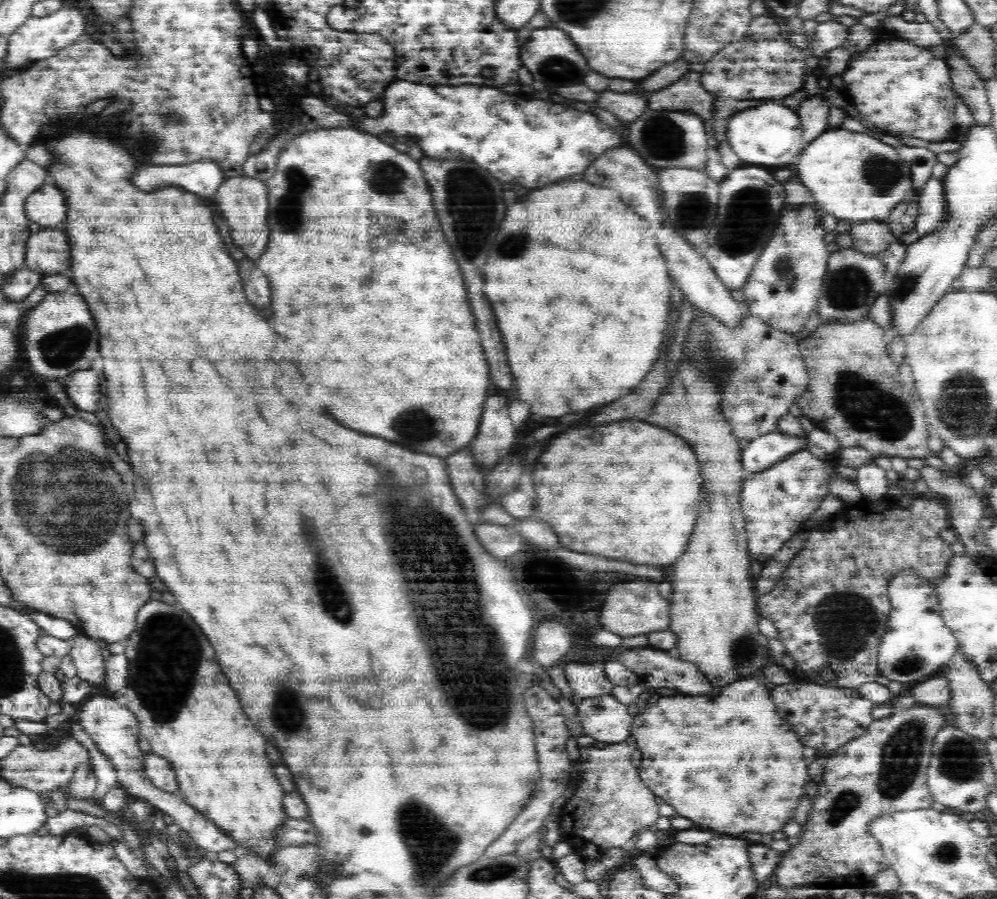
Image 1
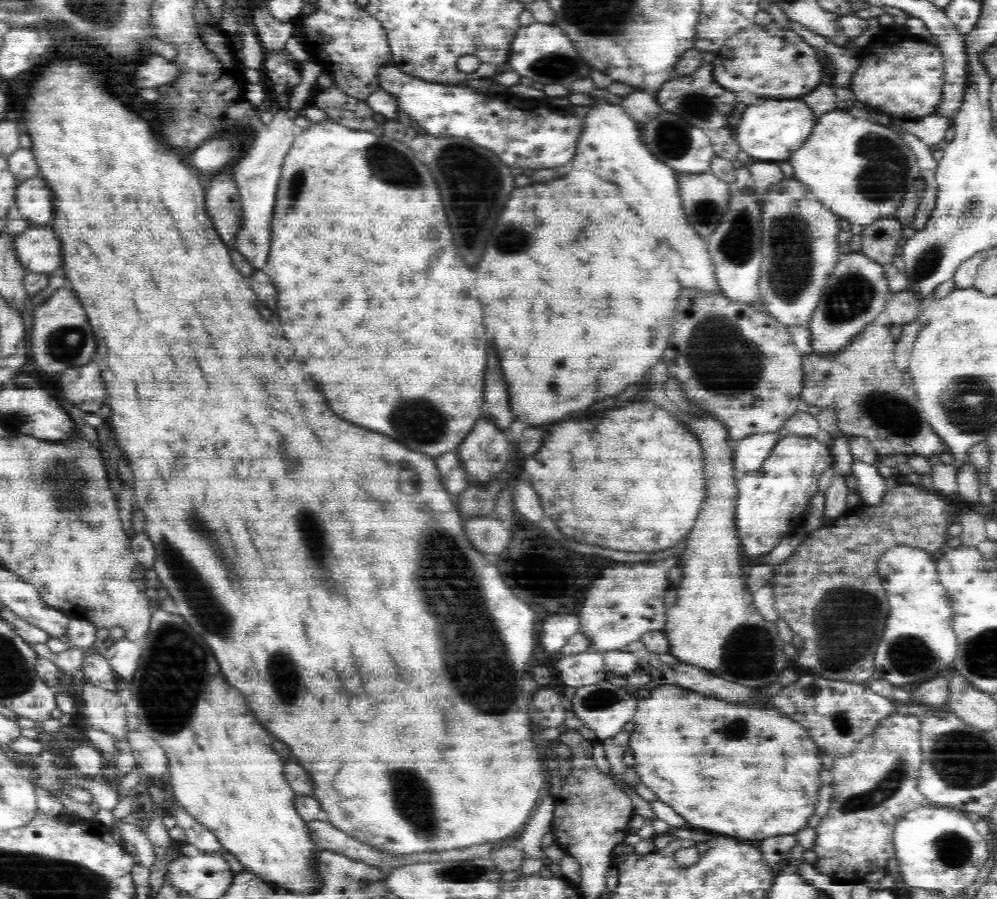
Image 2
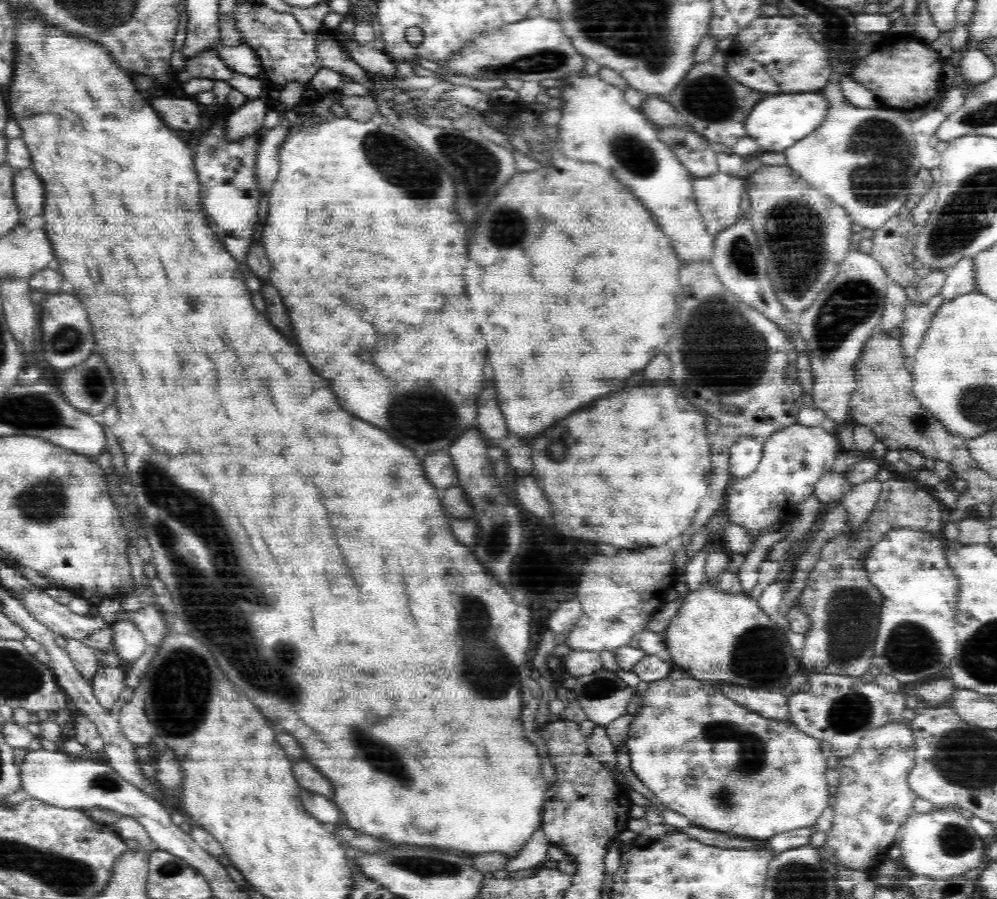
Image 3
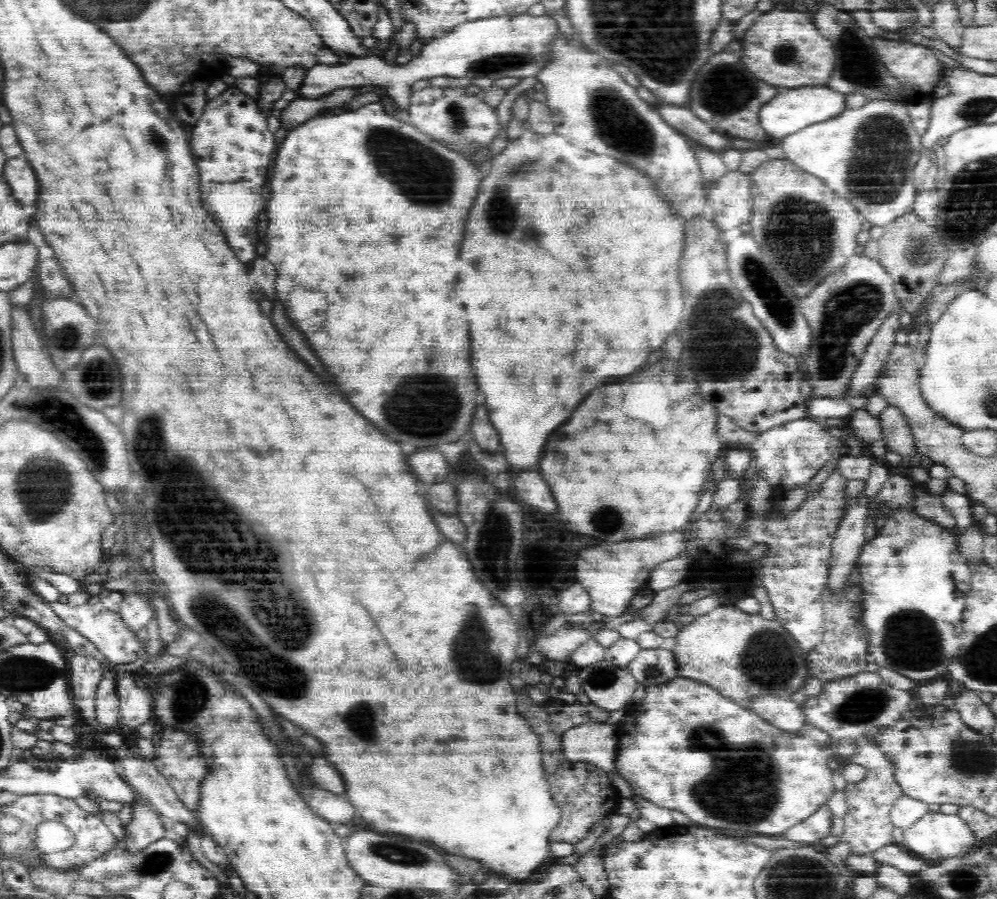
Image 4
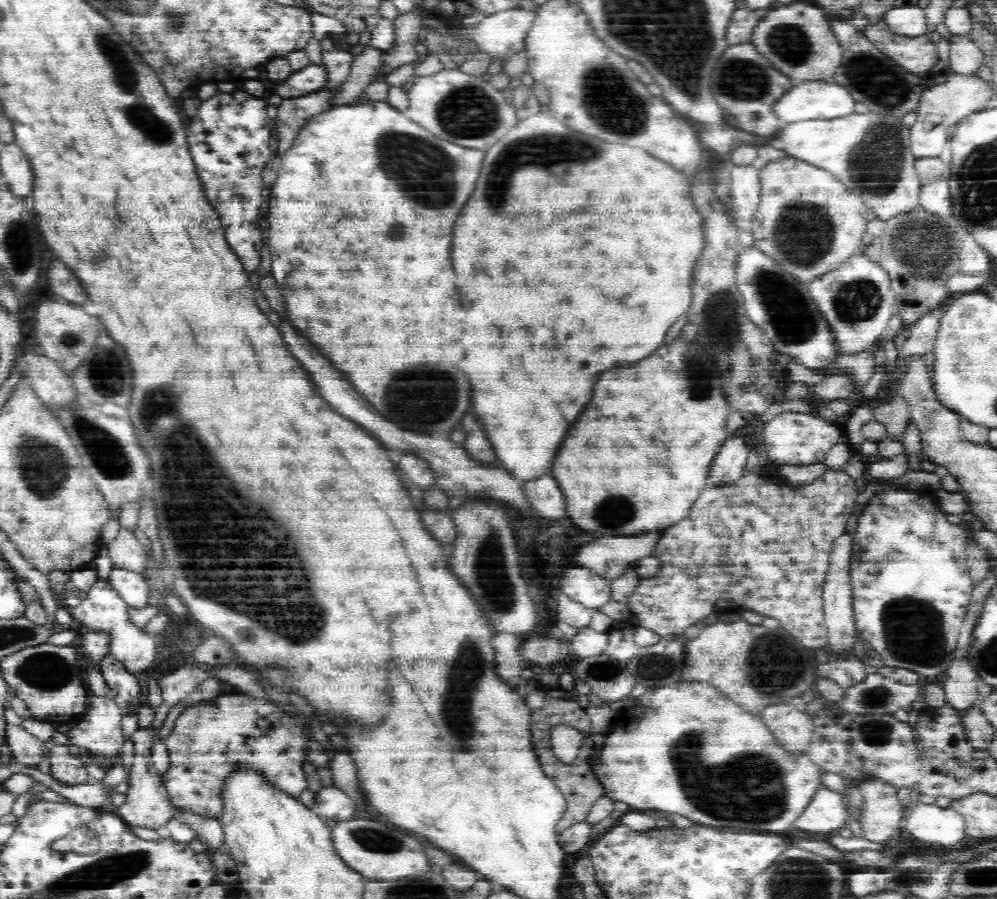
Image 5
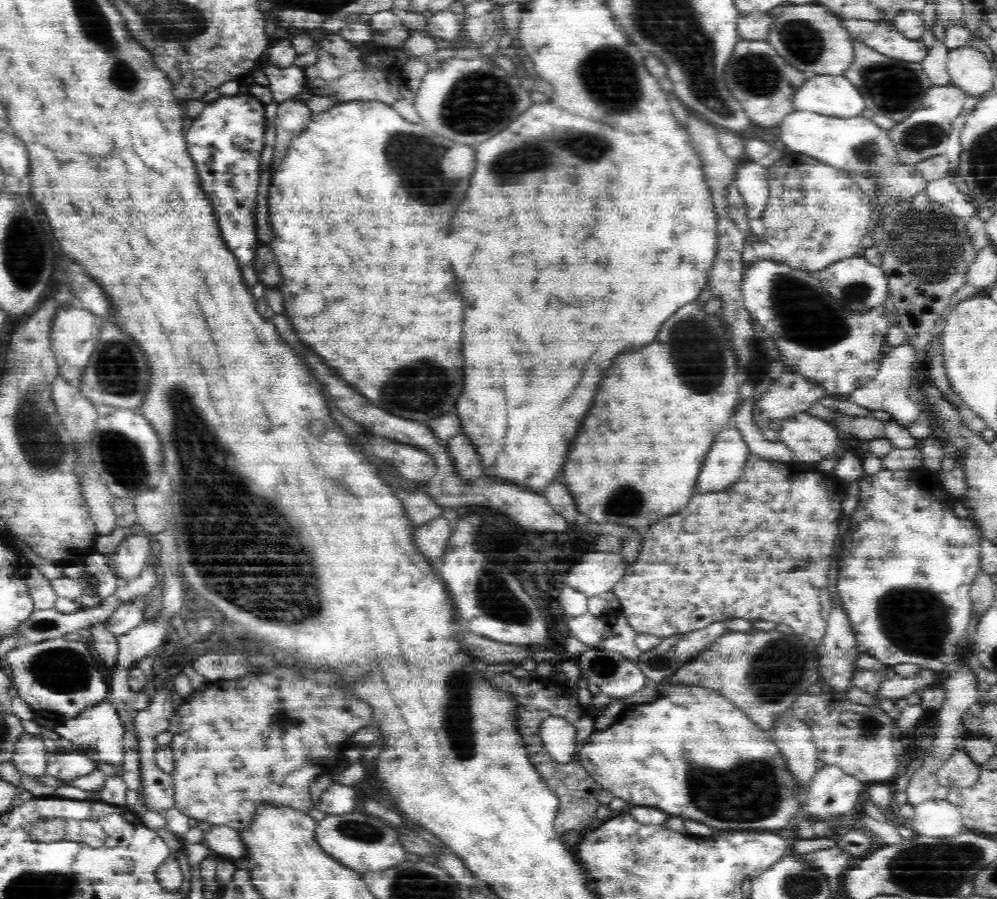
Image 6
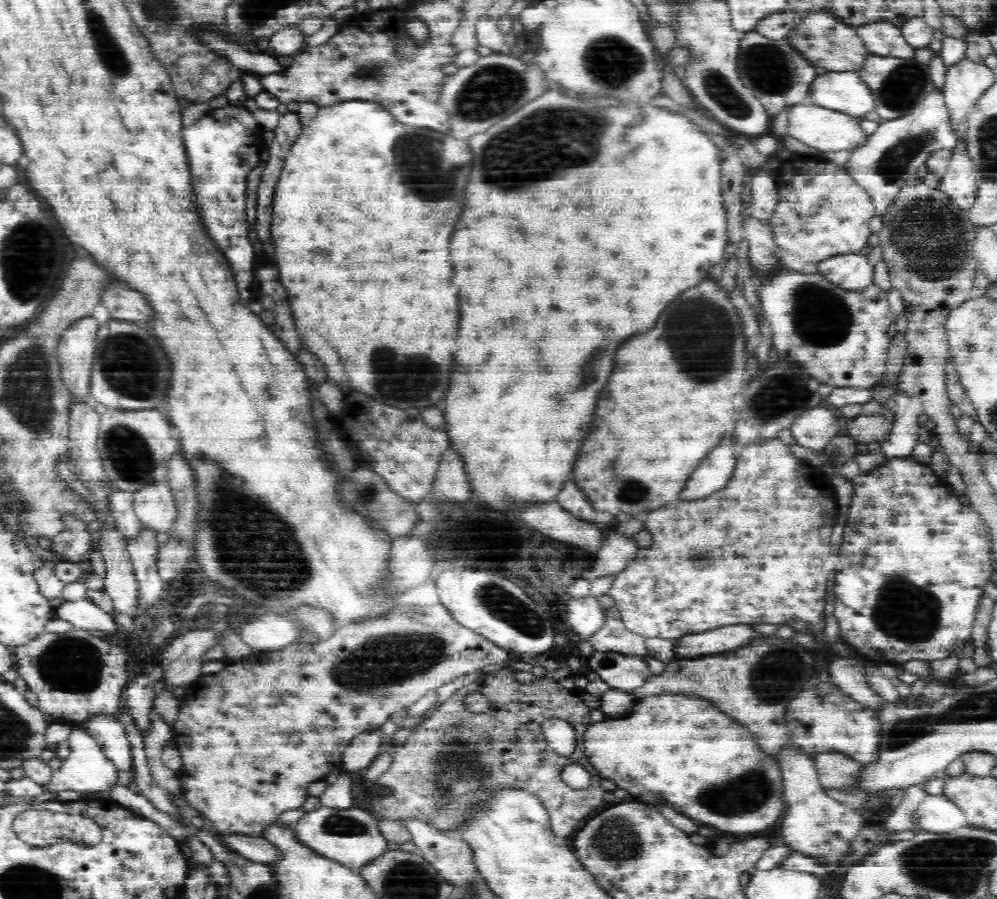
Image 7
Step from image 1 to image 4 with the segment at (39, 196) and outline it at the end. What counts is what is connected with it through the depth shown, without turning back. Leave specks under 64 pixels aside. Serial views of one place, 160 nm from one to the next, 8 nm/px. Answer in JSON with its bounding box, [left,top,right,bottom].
[2,158,38,206]

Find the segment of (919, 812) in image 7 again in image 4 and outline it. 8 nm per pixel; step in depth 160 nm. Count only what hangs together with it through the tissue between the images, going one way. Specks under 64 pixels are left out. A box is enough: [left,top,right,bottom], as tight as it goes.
[902,808,976,860]

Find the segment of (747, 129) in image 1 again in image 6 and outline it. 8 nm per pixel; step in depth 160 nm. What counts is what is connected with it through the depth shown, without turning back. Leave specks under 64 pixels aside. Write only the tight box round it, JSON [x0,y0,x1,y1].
[793,74,864,118]

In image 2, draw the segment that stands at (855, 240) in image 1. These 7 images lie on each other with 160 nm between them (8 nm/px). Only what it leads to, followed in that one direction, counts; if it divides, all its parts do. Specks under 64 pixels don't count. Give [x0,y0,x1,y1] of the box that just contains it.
[862,217,907,265]

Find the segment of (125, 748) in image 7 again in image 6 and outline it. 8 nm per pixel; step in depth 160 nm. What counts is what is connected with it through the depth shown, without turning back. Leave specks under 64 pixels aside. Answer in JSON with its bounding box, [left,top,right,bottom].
[54,699,125,769]

